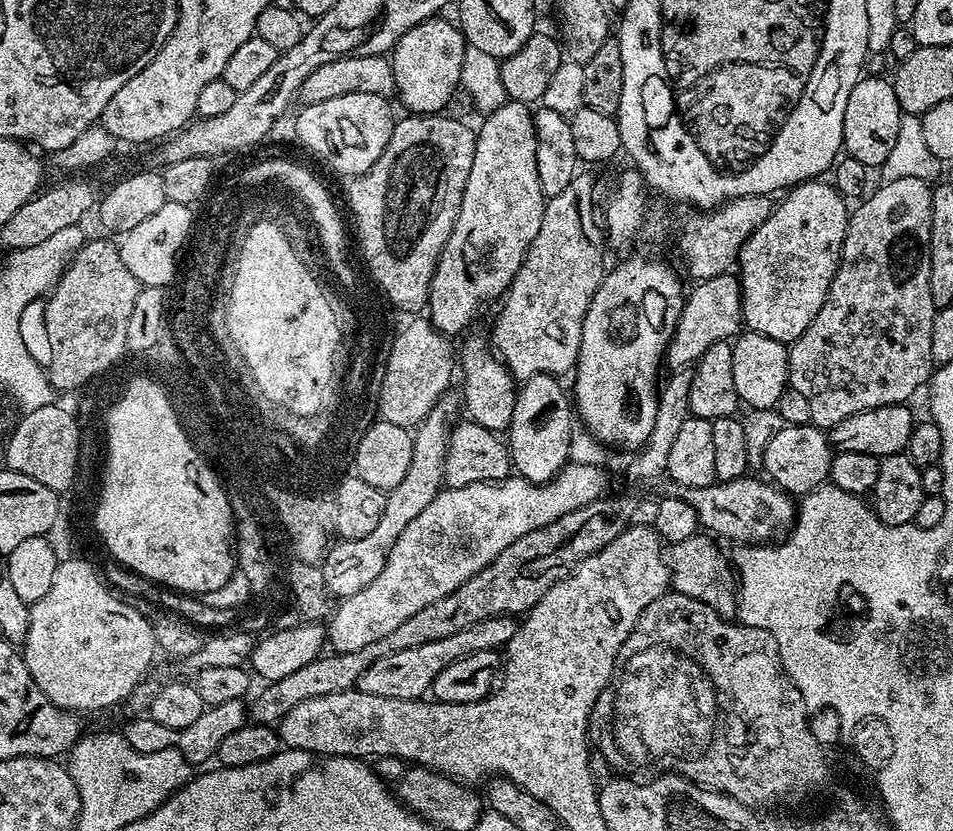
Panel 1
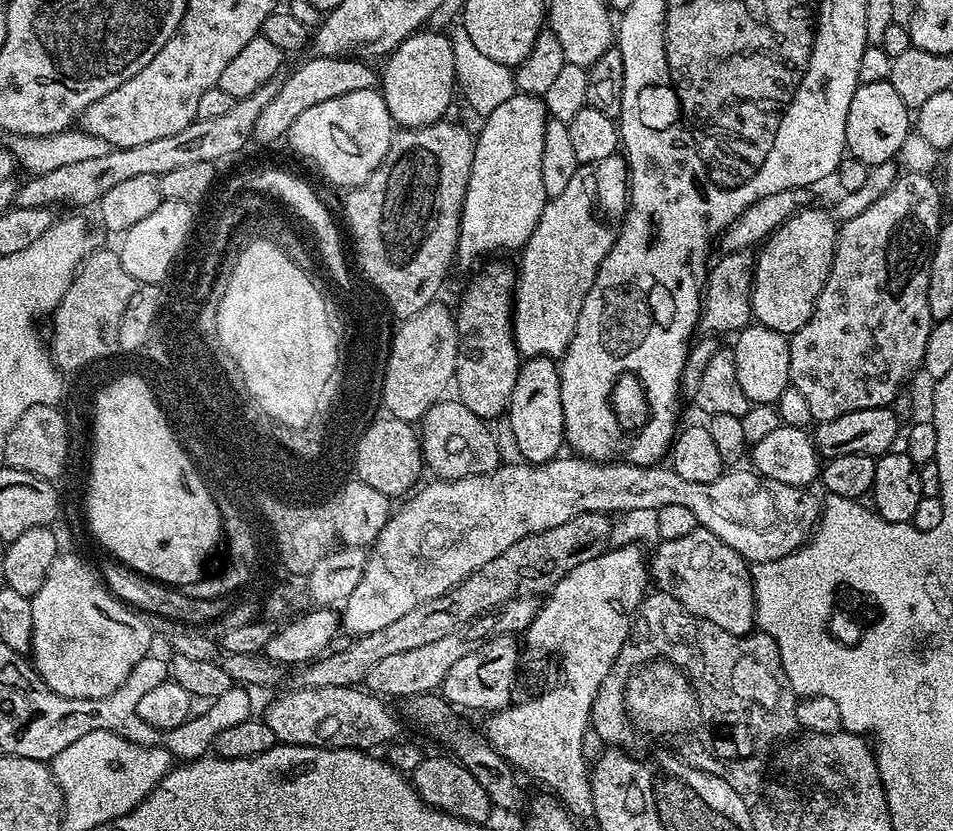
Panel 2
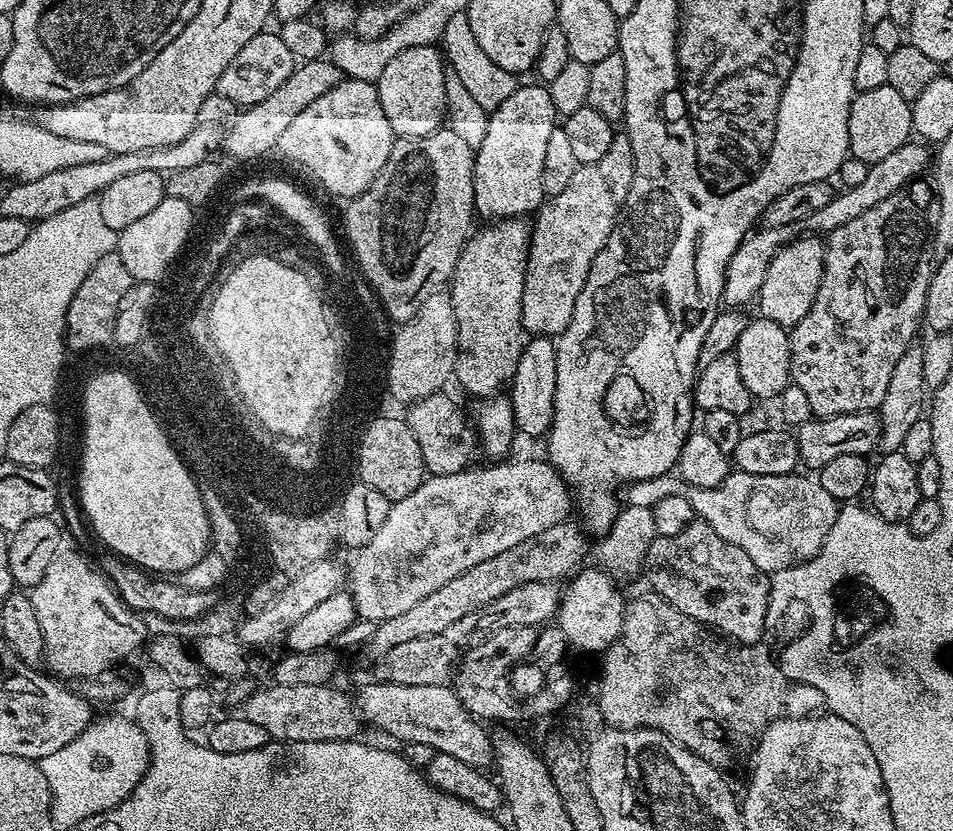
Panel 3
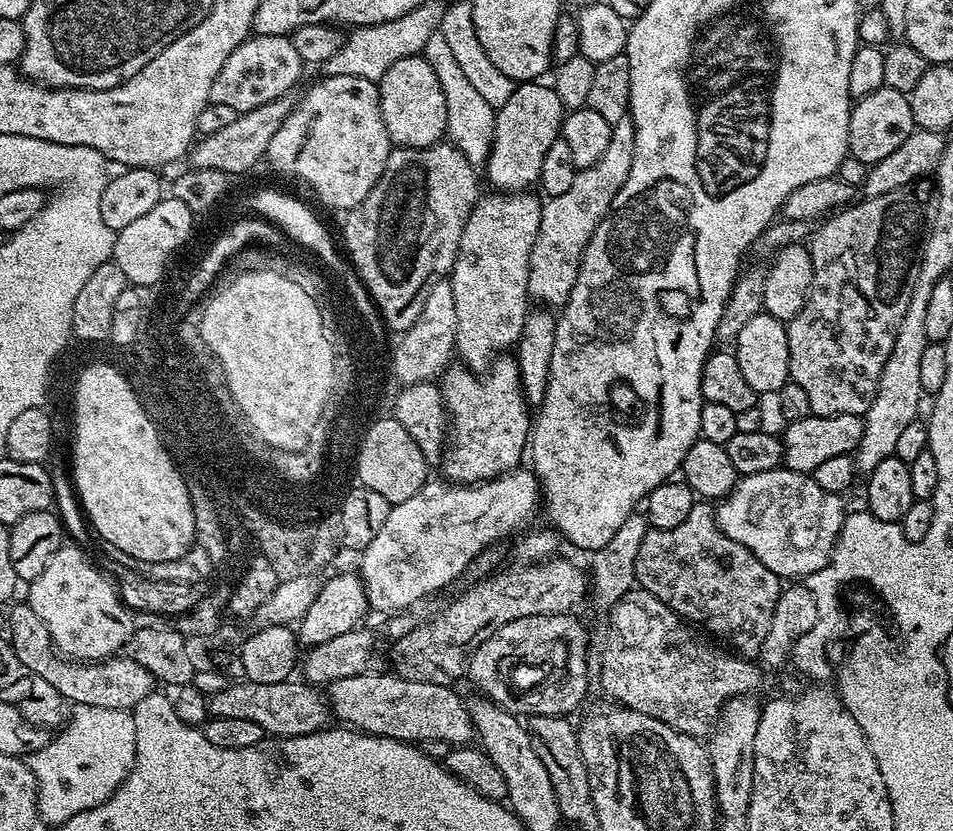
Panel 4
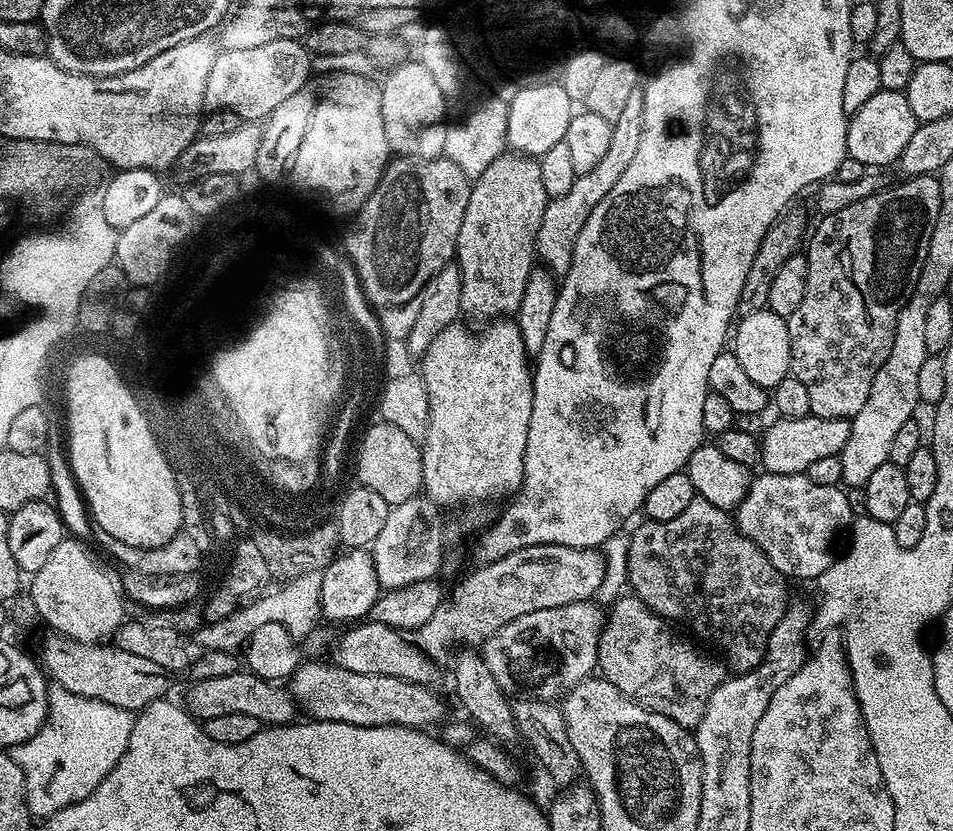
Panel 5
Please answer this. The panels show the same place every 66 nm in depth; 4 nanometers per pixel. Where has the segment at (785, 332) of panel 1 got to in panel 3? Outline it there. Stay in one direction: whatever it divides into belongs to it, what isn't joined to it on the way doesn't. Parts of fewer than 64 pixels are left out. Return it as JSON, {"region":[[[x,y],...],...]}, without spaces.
{"region":[[[801,234],[796,239],[791,240],[786,246],[774,254],[766,274],[760,277],[760,304],[759,315],[770,322],[778,322],[778,326],[791,330],[795,324],[802,322],[806,318],[806,313],[810,311],[810,306],[814,306],[814,298],[818,294],[818,286],[822,282],[824,273],[824,240],[819,235]]]}

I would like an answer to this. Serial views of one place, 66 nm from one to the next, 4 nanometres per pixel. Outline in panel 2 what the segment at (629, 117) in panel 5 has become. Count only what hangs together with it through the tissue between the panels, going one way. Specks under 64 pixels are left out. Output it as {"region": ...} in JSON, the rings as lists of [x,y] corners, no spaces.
{"region":[[[620,154],[580,165],[574,178],[570,178],[570,183],[566,185],[566,190],[549,199],[538,218],[538,226],[534,226],[534,234],[530,234],[530,238],[519,253],[520,268],[518,264],[512,306],[512,335],[516,337],[516,349],[520,351],[521,357],[563,356],[570,346],[570,338],[574,338],[576,333],[582,302],[586,302],[586,294],[590,294],[590,286],[594,286],[594,278],[618,231],[616,223],[623,217],[629,203],[628,162]]]}

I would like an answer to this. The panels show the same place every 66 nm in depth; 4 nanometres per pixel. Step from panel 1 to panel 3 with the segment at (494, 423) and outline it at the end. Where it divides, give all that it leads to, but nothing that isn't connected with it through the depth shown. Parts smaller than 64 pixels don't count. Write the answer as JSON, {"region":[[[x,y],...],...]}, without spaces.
{"region":[[[513,218],[510,220],[497,220],[488,222],[483,225],[485,228],[477,227],[475,231],[468,237],[468,241],[464,243],[462,254],[458,258],[458,266],[454,270],[450,281],[450,295],[452,297],[452,305],[454,306],[454,322],[456,323],[456,333],[458,334],[458,342],[456,343],[456,370],[454,373],[455,383],[460,383],[470,395],[475,398],[487,398],[497,395],[501,391],[500,388],[509,383],[514,374],[514,370],[518,366],[518,358],[522,358],[522,350],[526,343],[526,333],[524,331],[524,323],[522,322],[522,290],[526,286],[526,270],[528,269],[528,243],[532,240],[532,230],[529,221],[524,218]]]}

